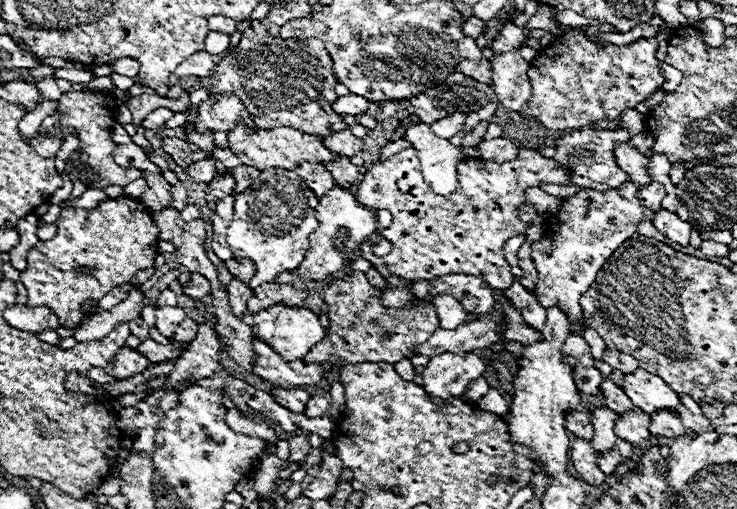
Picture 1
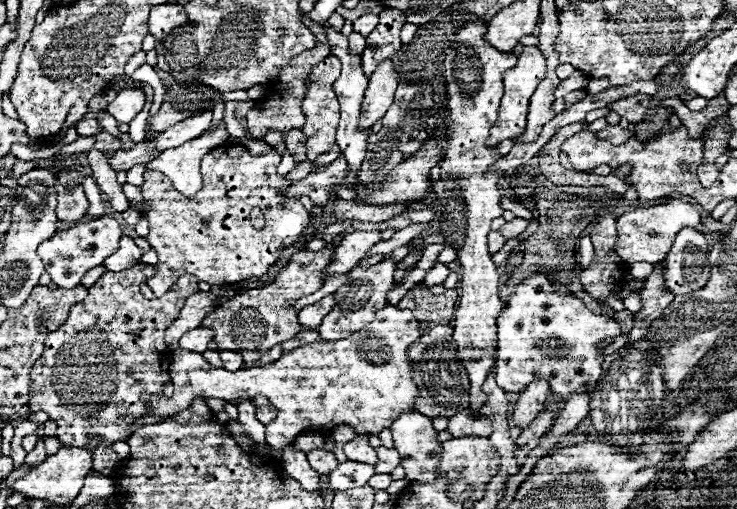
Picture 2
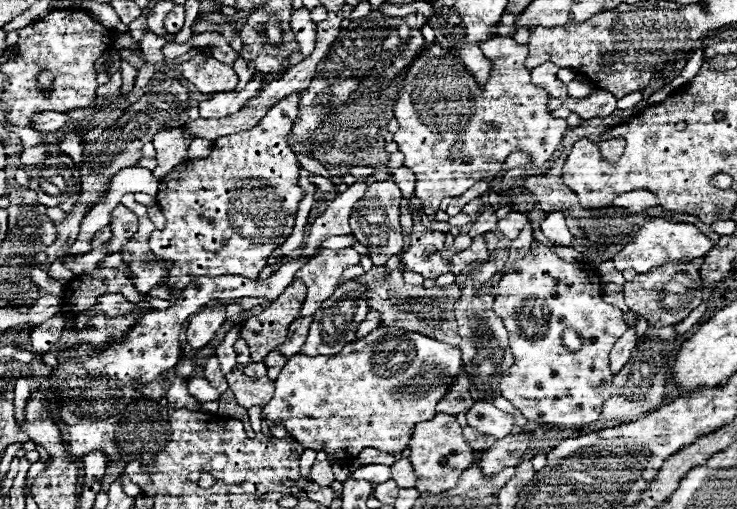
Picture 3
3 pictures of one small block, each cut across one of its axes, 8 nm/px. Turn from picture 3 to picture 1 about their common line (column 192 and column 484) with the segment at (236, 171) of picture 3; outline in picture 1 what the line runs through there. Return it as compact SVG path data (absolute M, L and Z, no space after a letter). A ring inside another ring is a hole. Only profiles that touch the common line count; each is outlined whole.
M518 144L518 156L512 162L498 164L480 158L464 158L464 162L460 162L458 166L458 188L450 196L438 196L436 192L432 192L432 188L422 176L422 166L416 150L402 150L384 162L374 162L364 174L364 180L358 184L356 192L356 200L360 200L364 206L374 210L388 210L392 214L390 228L378 232L386 236L394 248L390 254L378 258L370 252L370 246L364 244L360 246L360 256L370 260L382 276L400 276L406 280L434 280L446 274L468 274L482 276L494 290L506 290L508 286L512 286L514 280L510 268L504 262L502 246L506 244L506 240L518 234L526 234L530 224L518 218L516 208L528 202L526 190L540 184L570 184L570 170L558 166L554 158L544 158L538 150Z

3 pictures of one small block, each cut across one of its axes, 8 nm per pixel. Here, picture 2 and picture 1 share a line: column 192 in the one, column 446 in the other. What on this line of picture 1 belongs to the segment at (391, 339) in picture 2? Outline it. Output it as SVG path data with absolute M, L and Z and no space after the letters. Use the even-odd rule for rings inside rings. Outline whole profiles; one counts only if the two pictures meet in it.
M474 352L438 354L436 358L430 358L430 362L424 366L422 386L434 400L458 398L460 394L464 394L466 386L474 378L484 374L484 370L486 370L484 360Z

